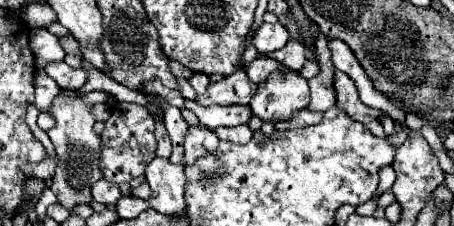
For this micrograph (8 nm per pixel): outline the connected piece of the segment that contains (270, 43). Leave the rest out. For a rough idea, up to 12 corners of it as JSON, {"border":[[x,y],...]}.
{"border":[[262,23],[254,35],[258,53],[282,49],[288,31],[280,23]]}

